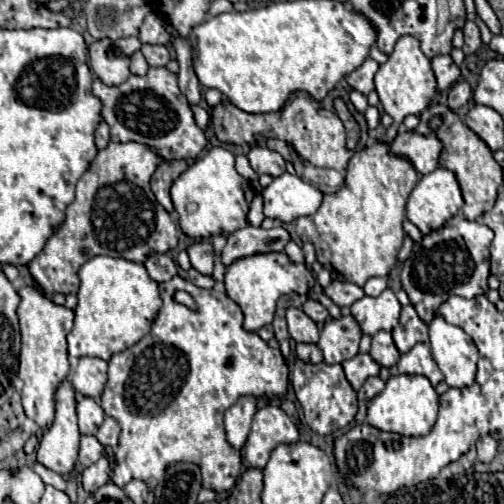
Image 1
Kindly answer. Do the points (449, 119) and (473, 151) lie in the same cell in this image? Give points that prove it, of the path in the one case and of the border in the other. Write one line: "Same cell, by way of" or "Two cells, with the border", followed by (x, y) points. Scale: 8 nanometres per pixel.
Same cell, by way of (472, 136)

